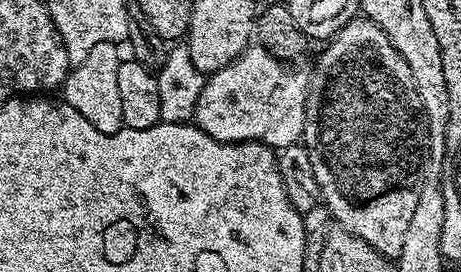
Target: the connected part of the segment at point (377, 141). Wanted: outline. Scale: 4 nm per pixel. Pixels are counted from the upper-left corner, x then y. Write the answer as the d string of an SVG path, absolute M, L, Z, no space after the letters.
M364 17L353 19L322 47L325 48L311 70L303 136L321 198L340 230L367 241L381 255L400 256L407 225L411 225L415 204L419 202L423 160L427 155L427 124L417 101L411 69L391 45L387 33Z

